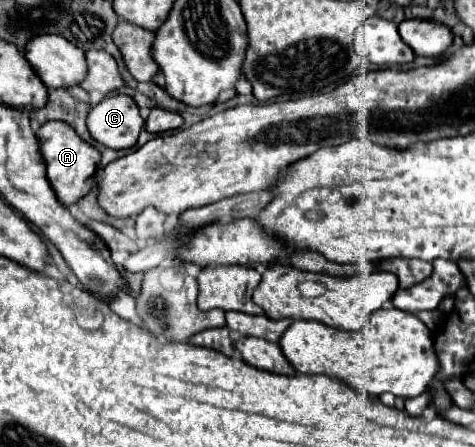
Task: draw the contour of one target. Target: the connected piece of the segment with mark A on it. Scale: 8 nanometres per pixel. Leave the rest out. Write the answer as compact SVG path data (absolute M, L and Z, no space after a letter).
M51 120L45 122L39 130L37 130L37 138L41 142L41 154L45 158L47 164L47 178L57 194L57 198L65 204L71 206L75 204L81 196L85 196L91 186L93 186L93 174L99 168L99 160L101 154L95 146L87 144L75 130L71 124L63 122L63 120Z

